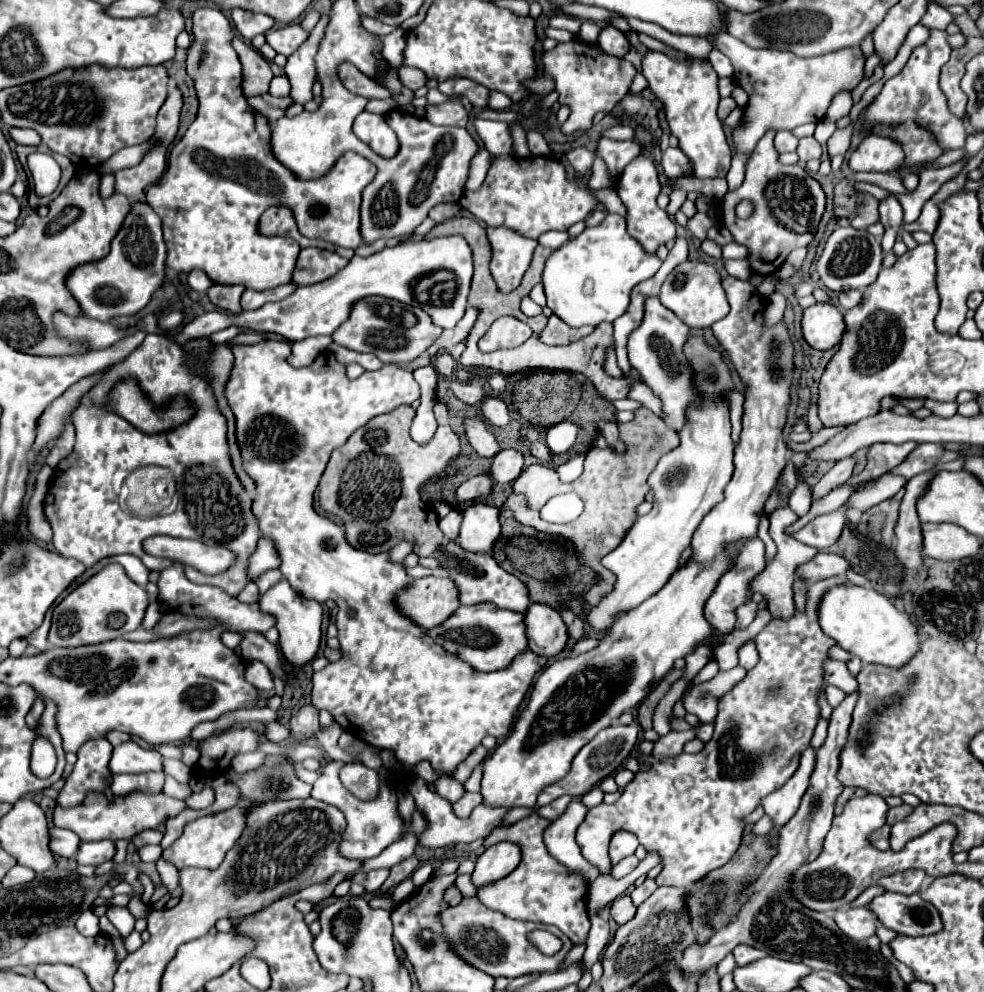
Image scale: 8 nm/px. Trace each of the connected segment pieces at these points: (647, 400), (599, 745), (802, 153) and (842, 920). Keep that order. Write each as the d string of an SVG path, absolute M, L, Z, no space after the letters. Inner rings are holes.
M643 382L633 384L629 398L641 402L645 408L649 408L651 412L655 412L657 416L663 416L663 404L661 404L661 398L655 396L653 390L651 390L647 384L643 384Z
M629 724L629 726L609 726L605 730L601 730L587 746L583 746L583 750L579 750L579 754L573 758L571 762L571 770L567 772L567 776L551 786L545 786L543 792L537 798L537 806L547 806L549 802L553 802L555 798L569 794L569 796L581 796L585 792L589 792L595 784L599 784L603 778L611 776L621 762L629 756L629 752L635 748L637 742L637 724Z
M803 138L803 140L799 140L797 154L799 154L801 162L807 162L811 158L821 158L823 150L821 150L821 144L815 138Z
M865 906L865 908L847 908L847 910L837 910L833 914L837 926L847 934L849 938L855 940L867 940L869 936L875 934L879 920L877 916Z

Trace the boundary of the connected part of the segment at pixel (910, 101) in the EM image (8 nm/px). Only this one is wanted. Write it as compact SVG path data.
M931 30L931 36L925 44L917 46L913 54L909 56L905 68L889 78L881 90L881 94L873 100L873 104L865 112L865 124L863 128L871 132L875 124L897 124L903 120L919 122L921 126L929 126L933 138L943 146L943 150L955 150L965 146L965 126L963 120L953 116L947 108L947 100L943 98L943 92L939 90L939 70L949 60L951 46L947 44L947 32L945 30Z

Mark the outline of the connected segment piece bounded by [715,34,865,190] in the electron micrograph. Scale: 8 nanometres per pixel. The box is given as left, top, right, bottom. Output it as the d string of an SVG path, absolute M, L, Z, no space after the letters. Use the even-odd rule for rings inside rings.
M719 34L715 40L715 48L721 50L733 64L735 80L749 94L749 102L745 106L745 118L733 128L733 146L735 156L731 168L727 172L729 190L741 186L745 178L745 164L751 156L755 144L769 130L793 130L807 122L823 120L829 102L833 96L843 90L853 90L863 78L865 58L861 48L843 48L815 58L799 58L791 52L767 50L767 48L751 48L739 38L731 34Z

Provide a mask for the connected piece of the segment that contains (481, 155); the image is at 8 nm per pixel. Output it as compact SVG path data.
M480 148L470 162L469 177L465 189L477 190L486 178L490 167L490 154L485 148Z

